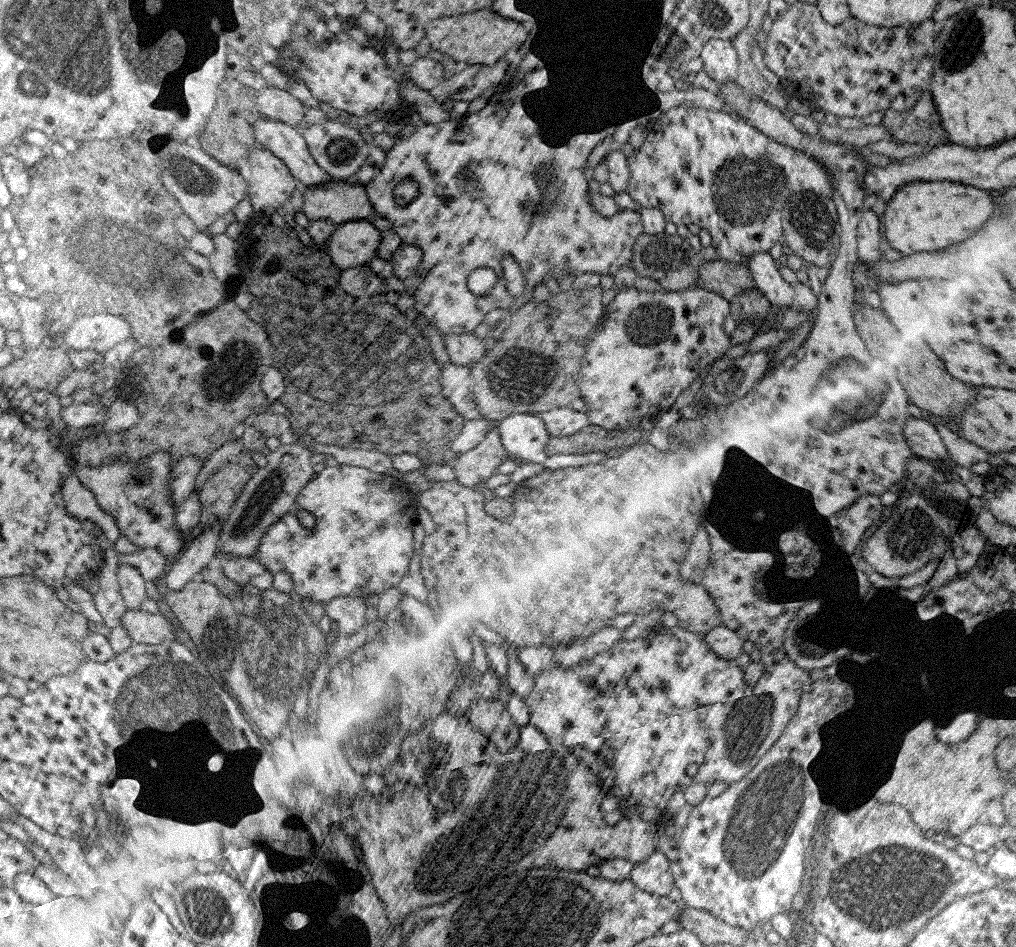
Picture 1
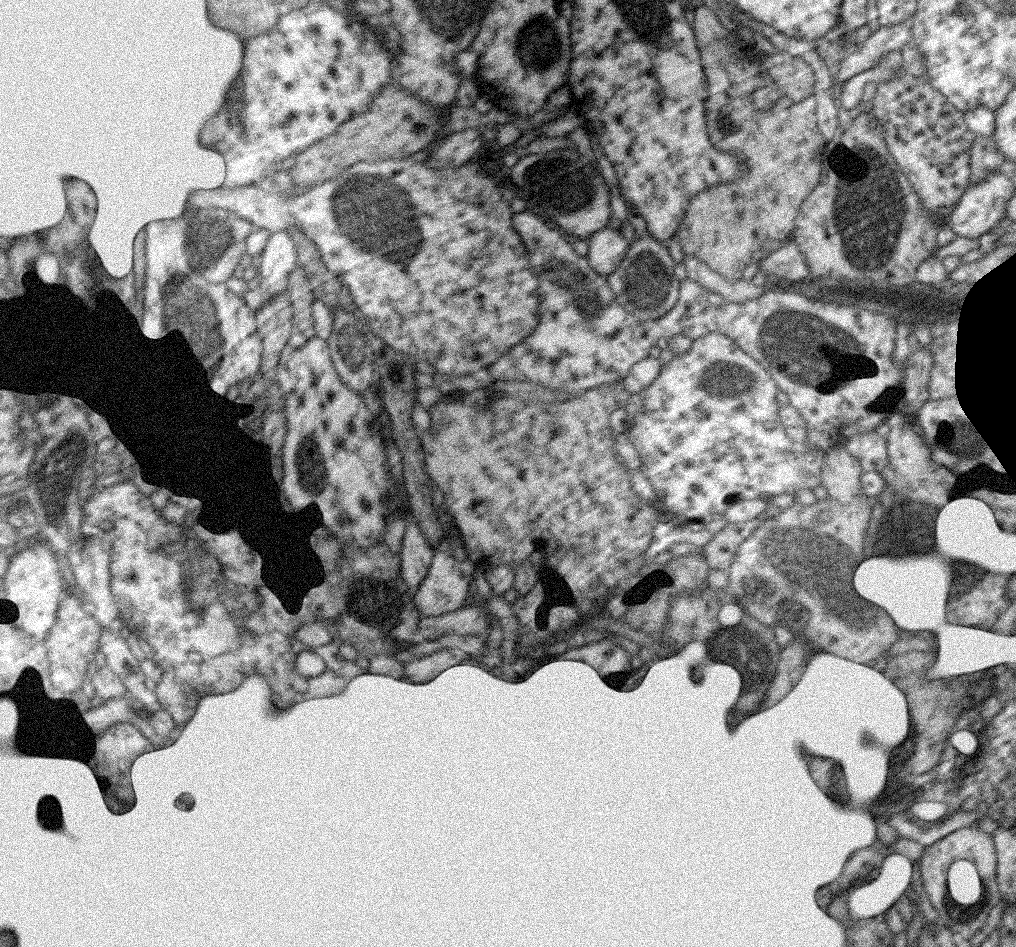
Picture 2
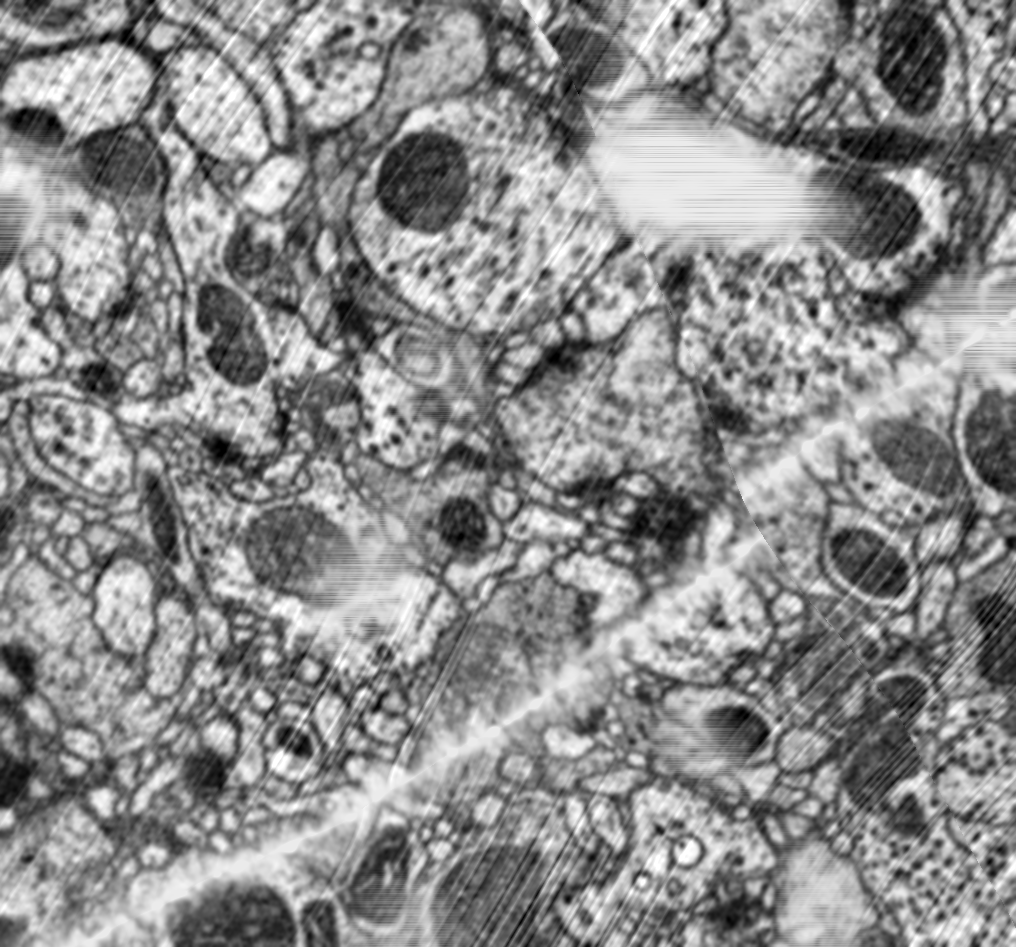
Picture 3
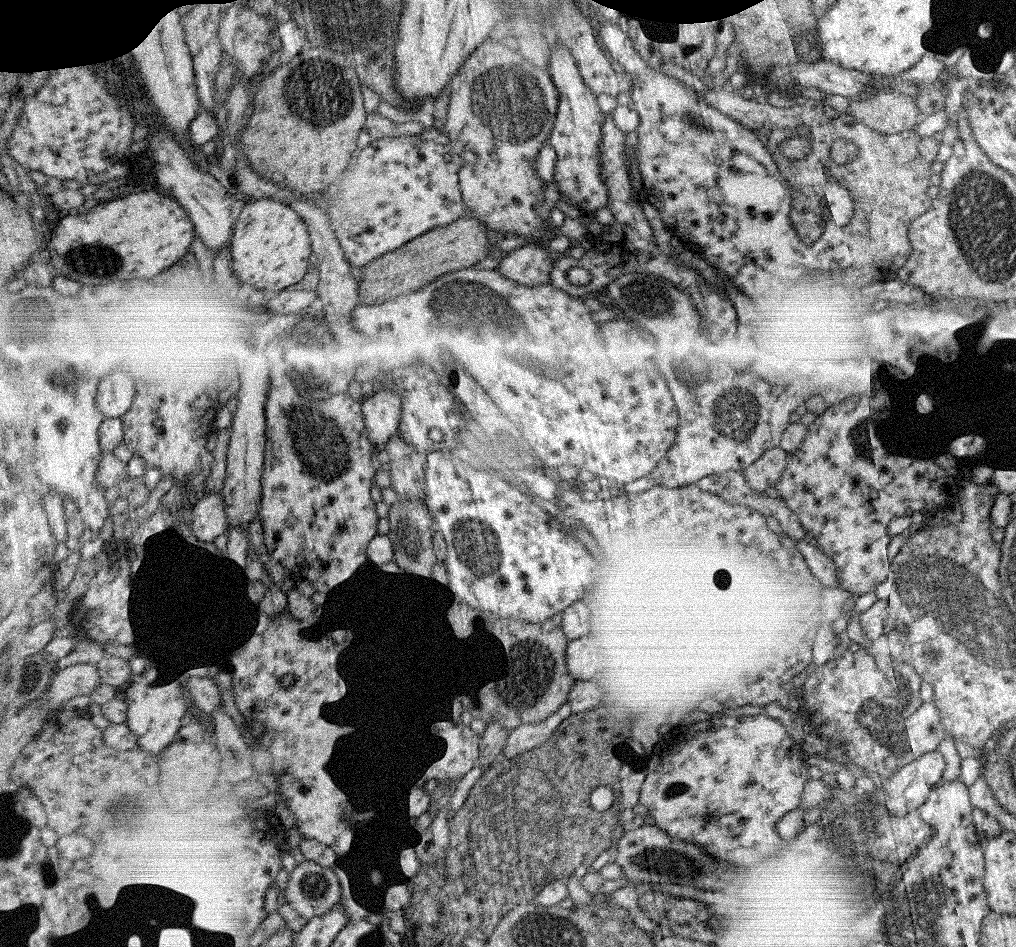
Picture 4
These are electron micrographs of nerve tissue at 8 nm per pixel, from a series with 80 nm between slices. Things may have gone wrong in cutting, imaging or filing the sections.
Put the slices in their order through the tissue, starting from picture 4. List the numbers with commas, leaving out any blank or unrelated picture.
4, 1, 2, 3

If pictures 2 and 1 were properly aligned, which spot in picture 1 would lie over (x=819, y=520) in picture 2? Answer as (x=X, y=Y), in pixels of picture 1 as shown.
(x=574, y=818)

